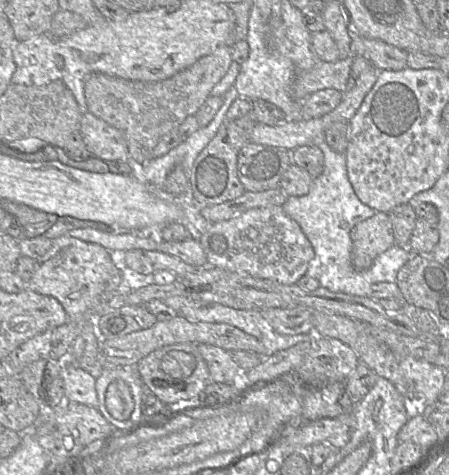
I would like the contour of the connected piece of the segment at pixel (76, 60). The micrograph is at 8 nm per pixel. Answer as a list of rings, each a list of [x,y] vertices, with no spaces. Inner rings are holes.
[[[42,34],[25,42],[16,42],[13,49],[13,59],[16,70],[12,76],[11,84],[43,86],[52,82],[61,82],[73,94],[82,115],[88,112],[84,86],[92,71],[78,51],[66,46],[49,34]]]

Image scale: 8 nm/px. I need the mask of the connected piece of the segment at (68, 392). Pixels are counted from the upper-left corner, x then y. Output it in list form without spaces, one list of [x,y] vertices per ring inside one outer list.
[[[61,363],[65,403],[77,403],[98,408],[96,375],[69,363]]]

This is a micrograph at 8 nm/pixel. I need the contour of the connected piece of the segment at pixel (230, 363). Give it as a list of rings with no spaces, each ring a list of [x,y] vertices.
[[[198,344],[197,348],[208,366],[212,381],[232,384],[241,368],[232,359],[231,354],[210,344]]]

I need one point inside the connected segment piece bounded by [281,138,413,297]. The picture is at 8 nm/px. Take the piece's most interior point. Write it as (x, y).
(326, 214)

